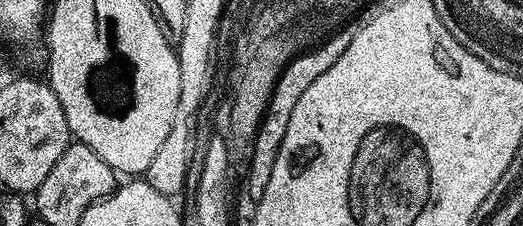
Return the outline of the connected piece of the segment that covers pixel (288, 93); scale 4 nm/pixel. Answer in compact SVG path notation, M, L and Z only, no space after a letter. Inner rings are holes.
M350 33L341 34L337 41L330 42L323 51L318 51L318 55L302 58L302 62L289 62L281 75L277 78L275 88L271 92L271 100L267 104L267 112L259 124L259 132L255 136L255 152L249 162L249 175L247 177L247 186L249 184L250 199L256 200L267 192L267 180L271 180L271 168L275 168L275 156L279 152L279 144L283 144L283 136L287 136L287 128L291 126L291 112L295 112L295 104L299 104L299 96L315 84L315 80L324 78L325 73L332 70L335 60L343 56L347 44L351 44L354 35Z

